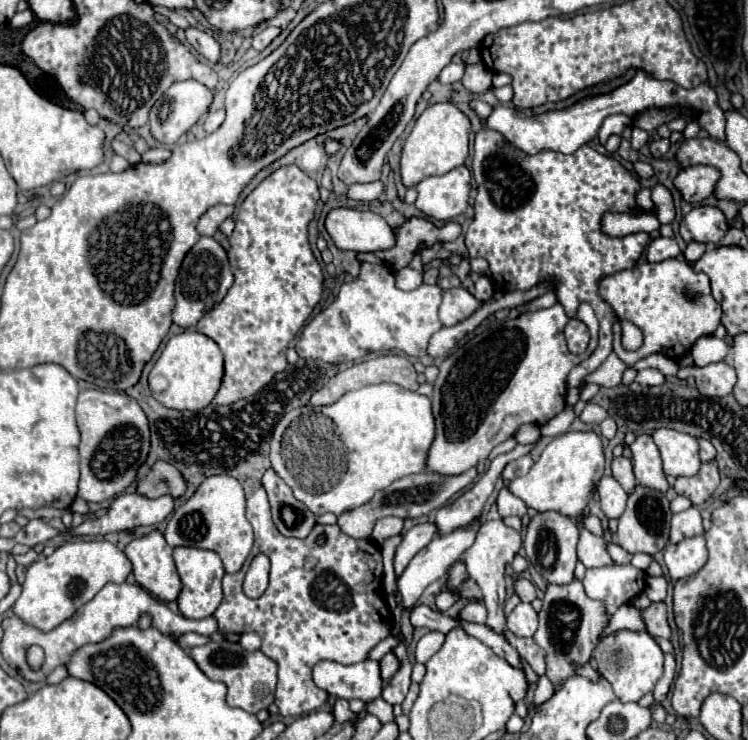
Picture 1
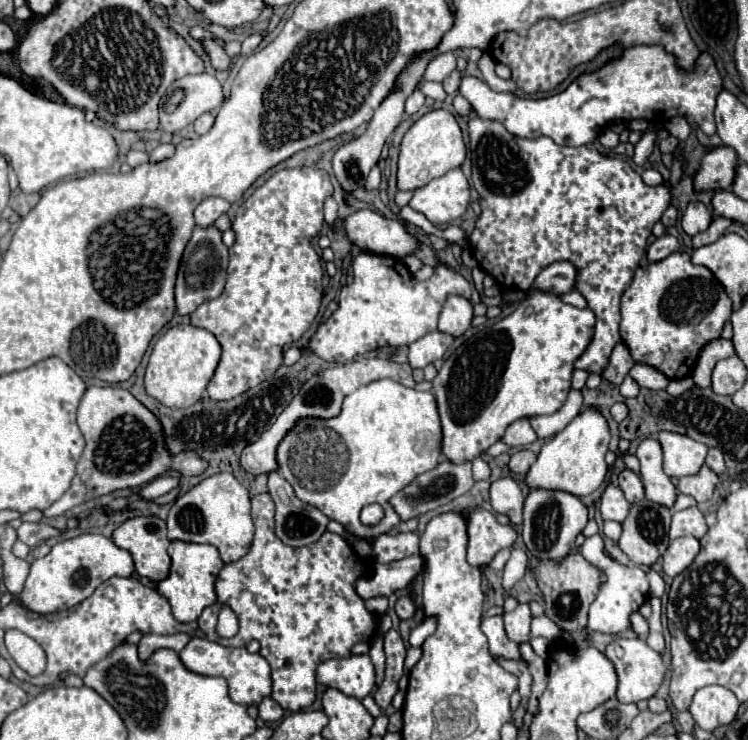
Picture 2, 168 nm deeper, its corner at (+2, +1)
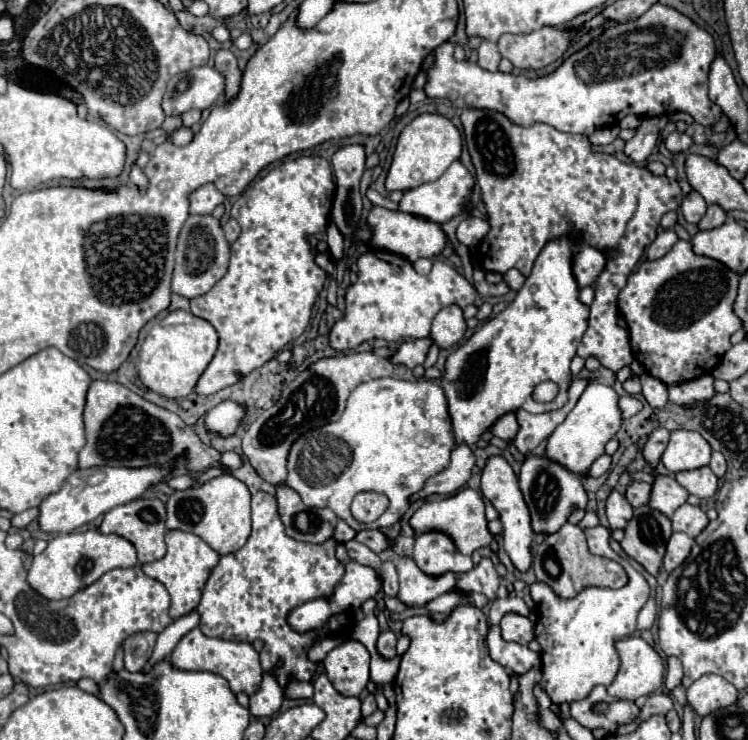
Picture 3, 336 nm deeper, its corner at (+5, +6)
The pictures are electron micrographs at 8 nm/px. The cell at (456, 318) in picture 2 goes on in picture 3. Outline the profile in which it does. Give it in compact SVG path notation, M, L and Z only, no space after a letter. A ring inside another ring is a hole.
M447 306L433 318L431 340L439 348L451 348L465 336L465 330L467 324L459 306Z

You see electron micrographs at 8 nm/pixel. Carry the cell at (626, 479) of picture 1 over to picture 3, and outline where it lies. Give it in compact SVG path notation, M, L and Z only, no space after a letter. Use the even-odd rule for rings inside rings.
M631 482L627 488L627 500L633 508L645 506L651 498L651 484L647 482Z

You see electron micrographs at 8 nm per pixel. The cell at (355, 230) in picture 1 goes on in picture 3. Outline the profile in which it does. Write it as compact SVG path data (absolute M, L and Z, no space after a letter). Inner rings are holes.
M373 206L371 212L369 212L367 222L373 228L371 246L395 252L399 256L405 256L409 262L415 262L419 258L433 258L433 256L441 254L441 250L447 246L447 236L441 230L439 224L435 224L431 220L425 220L425 218L419 218L419 216L413 216L413 214L391 212L387 208Z

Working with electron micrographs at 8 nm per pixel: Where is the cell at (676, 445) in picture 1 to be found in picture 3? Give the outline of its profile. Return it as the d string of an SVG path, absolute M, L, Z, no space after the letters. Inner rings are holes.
M675 430L671 432L671 440L661 456L665 468L669 472L681 470L695 470L707 466L711 460L711 446L699 434L691 430Z

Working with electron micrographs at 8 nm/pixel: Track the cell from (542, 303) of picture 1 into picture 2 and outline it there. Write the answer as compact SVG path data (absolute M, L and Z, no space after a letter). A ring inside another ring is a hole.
M576 290L560 295L560 299L564 303L574 305L575 307L578 307L580 309L587 307L587 302L585 298Z

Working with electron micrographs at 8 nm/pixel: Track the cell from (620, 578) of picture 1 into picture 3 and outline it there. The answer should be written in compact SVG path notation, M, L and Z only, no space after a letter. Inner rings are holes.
M599 524L595 528L585 528L583 532L587 536L589 552L619 562L629 574L629 584L619 590L587 586L575 598L557 598L557 592L545 582L535 582L529 586L537 612L535 638L541 644L543 662L543 678L539 684L555 704L581 700L593 690L593 686L609 686L613 682L619 670L615 640L617 636L631 636L635 632L637 614L651 596L647 580L629 564L629 560L617 556L609 548L609 528Z

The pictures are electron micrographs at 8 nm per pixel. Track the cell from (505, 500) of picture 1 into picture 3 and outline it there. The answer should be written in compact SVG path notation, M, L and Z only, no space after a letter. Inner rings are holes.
M489 456L487 464L481 472L481 492L499 512L499 518L503 522L503 548L505 548L507 556L511 558L511 562L515 564L515 568L519 572L527 572L531 568L531 560L533 560L535 532L531 528L531 514L529 514L529 508L527 508L523 494L519 490L517 476L503 456Z

